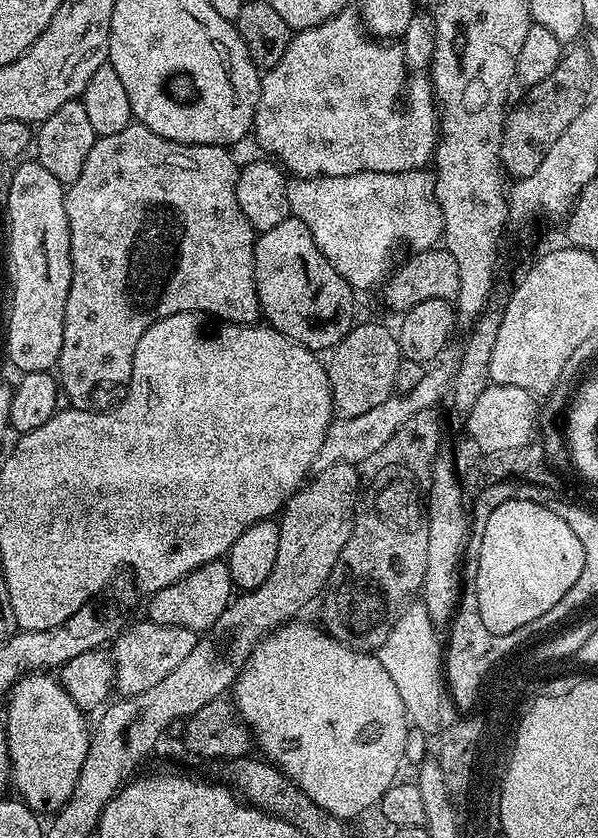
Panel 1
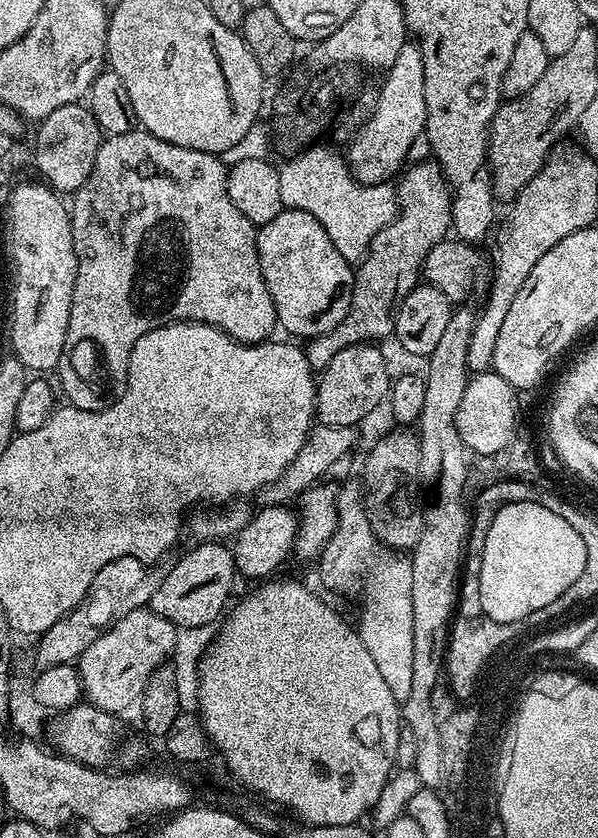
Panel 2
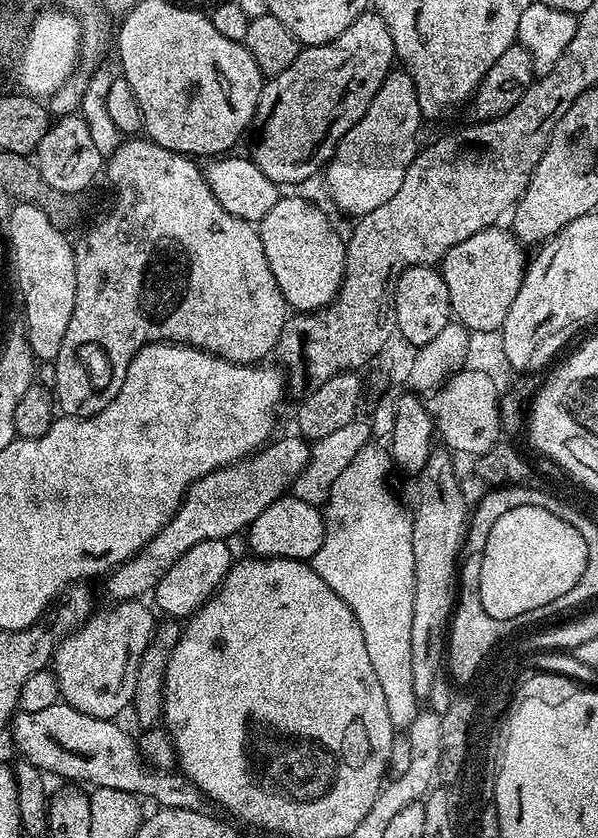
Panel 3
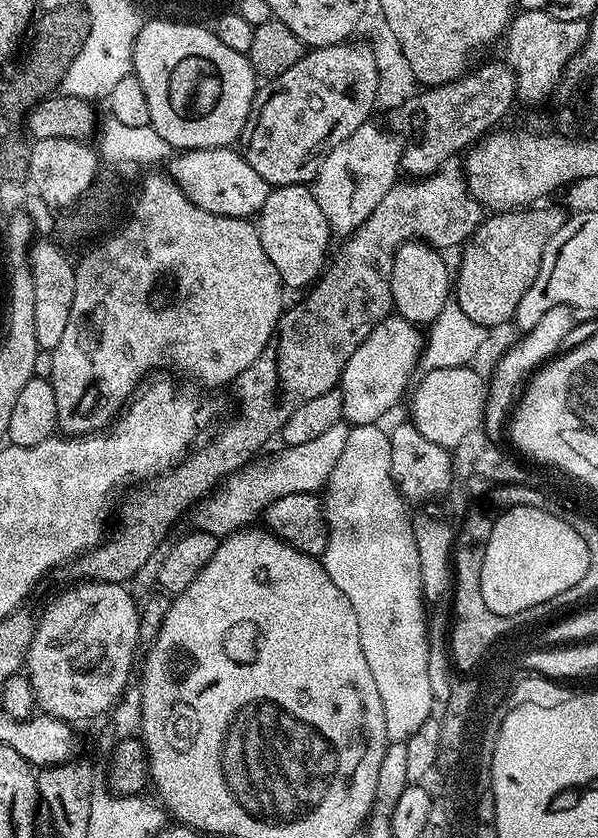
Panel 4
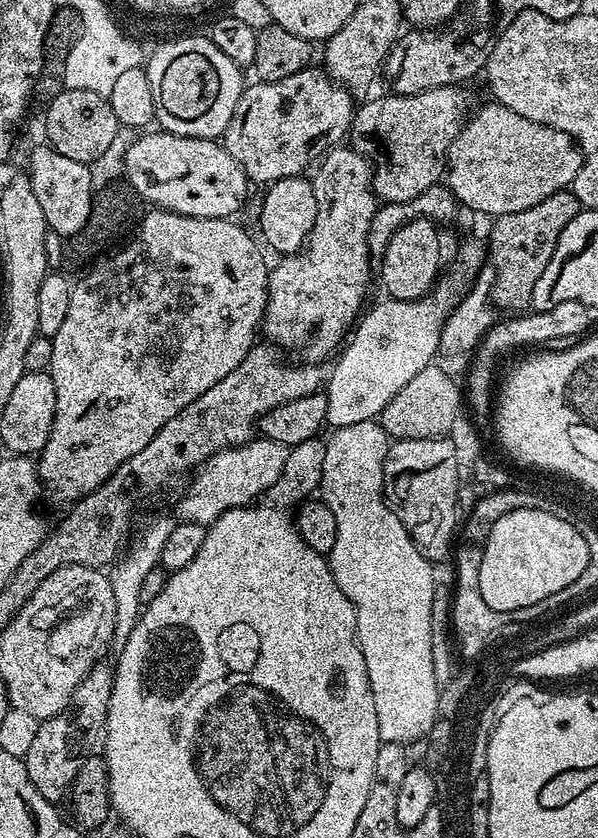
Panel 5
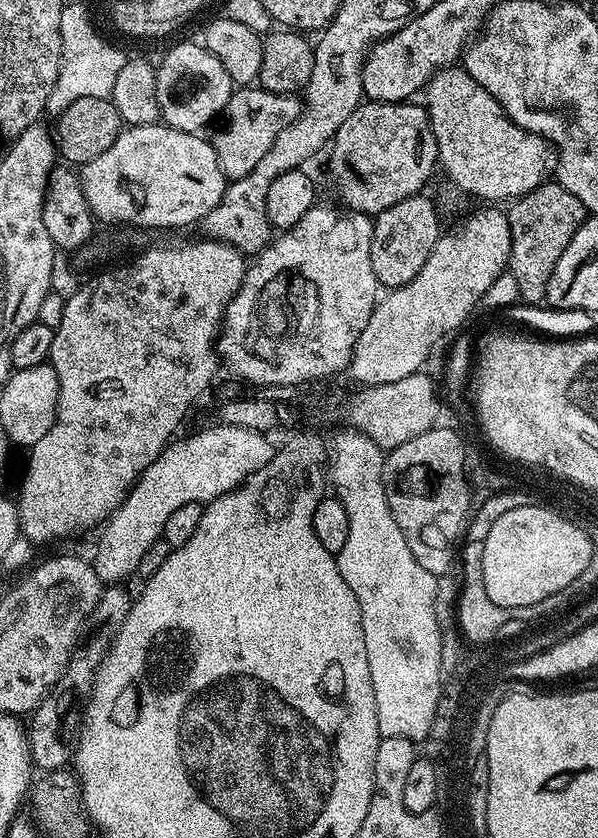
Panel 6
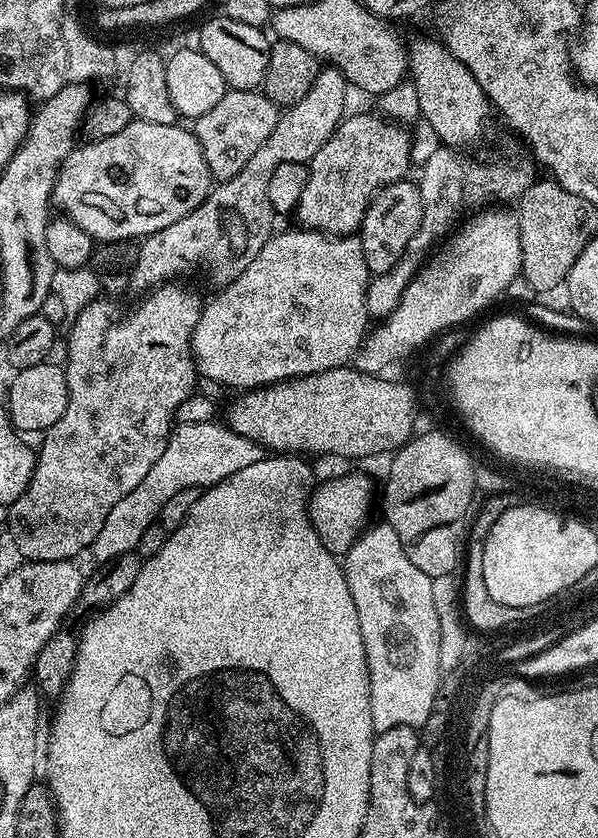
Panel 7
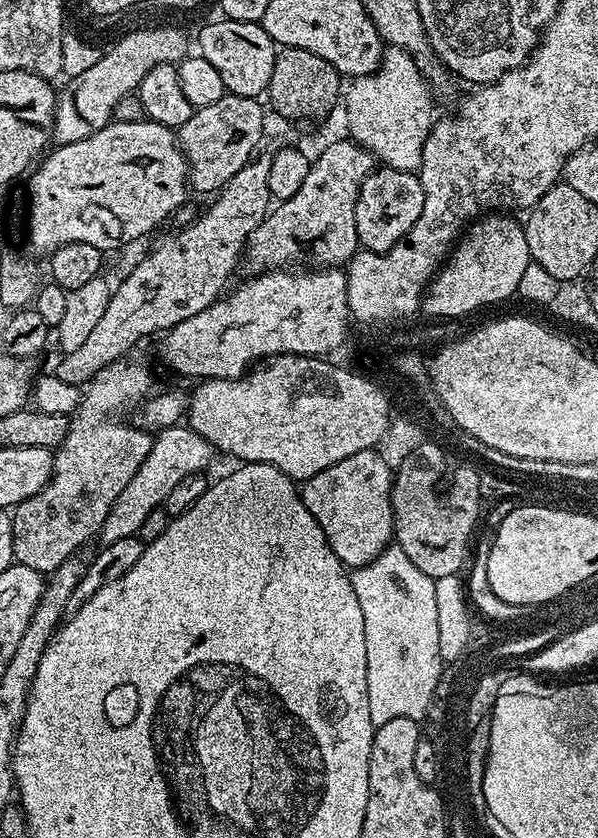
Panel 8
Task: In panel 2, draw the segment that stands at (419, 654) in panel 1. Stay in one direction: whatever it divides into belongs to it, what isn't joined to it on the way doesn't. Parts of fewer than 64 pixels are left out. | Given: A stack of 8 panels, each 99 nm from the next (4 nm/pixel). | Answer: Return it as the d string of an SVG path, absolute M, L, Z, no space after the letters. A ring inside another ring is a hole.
M341 487L336 494L338 510L338 526L326 542L324 553L320 555L318 567L320 576L328 588L336 592L344 592L347 588L360 591L360 624L358 631L366 650L370 650L370 658L374 658L386 686L390 686L390 694L398 702L408 699L410 686L414 683L414 602L412 601L412 561L407 555L397 554L380 543L374 534L370 522L366 518L362 492L359 487Z

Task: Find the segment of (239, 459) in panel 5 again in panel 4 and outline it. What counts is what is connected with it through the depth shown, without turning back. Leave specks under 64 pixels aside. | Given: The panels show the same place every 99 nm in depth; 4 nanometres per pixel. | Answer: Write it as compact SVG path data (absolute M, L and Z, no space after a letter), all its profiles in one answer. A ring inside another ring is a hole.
M347 423L335 424L311 442L302 442L302 446L293 448L285 447L284 452L278 453L265 465L256 462L240 473L229 476L219 485L218 490L213 491L199 505L194 514L195 527L223 538L255 525L263 517L264 511L278 502L278 498L286 498L286 494L319 493L328 483L330 470L334 470L342 449L346 447L348 429Z

